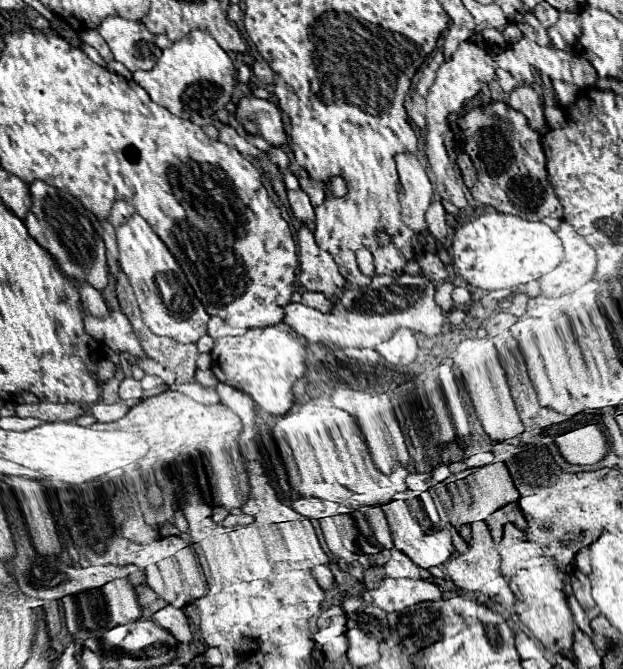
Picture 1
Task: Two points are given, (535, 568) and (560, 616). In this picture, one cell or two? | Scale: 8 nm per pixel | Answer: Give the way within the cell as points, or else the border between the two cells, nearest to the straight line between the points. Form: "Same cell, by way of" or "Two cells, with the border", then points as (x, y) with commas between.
Same cell, by way of (549, 592)

